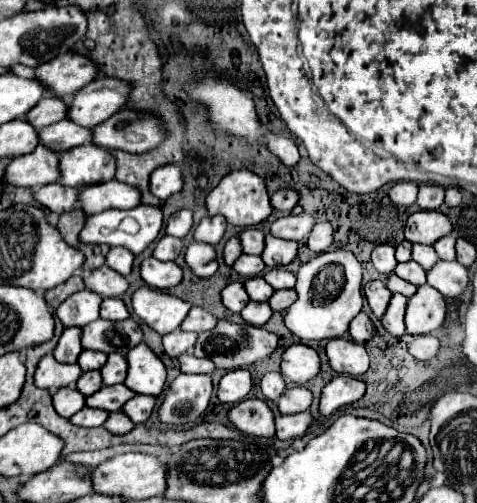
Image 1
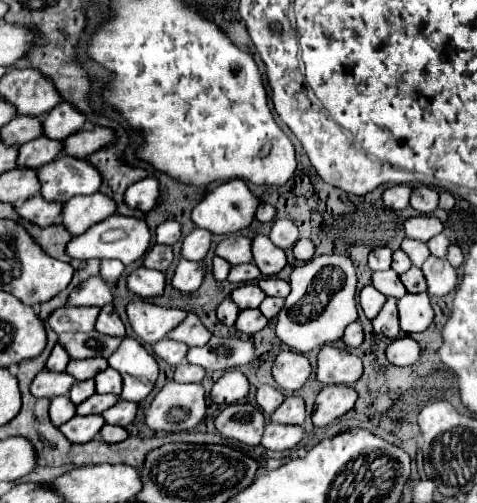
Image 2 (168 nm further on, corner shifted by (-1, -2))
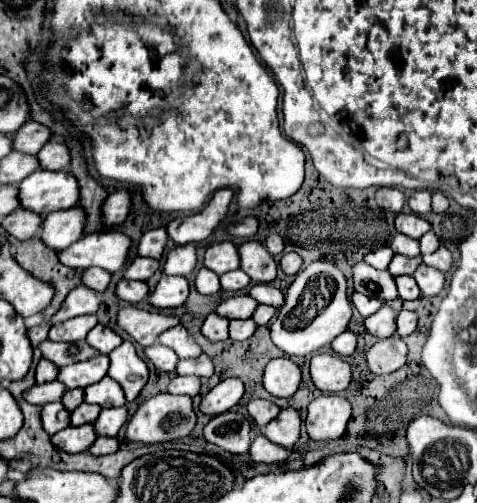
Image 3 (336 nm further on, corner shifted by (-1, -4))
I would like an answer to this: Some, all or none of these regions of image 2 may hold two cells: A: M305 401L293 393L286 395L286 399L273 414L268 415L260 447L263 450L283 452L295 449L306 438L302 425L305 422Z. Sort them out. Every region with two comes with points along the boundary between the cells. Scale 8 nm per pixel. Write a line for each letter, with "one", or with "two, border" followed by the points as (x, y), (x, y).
A: two, border (268, 419), (282, 424), (300, 426)

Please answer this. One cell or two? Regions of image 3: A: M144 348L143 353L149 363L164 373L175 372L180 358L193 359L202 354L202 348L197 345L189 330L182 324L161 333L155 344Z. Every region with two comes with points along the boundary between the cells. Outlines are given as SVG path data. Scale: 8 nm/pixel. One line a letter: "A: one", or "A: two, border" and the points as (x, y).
A: two, border (156, 342), (158, 341), (164, 346), (168, 346), (180, 357)

